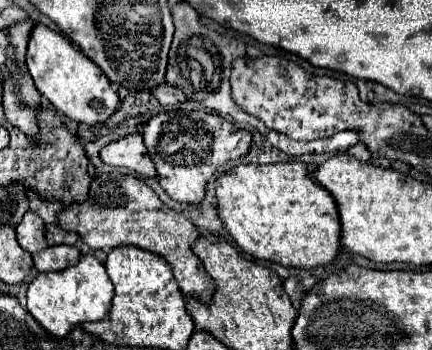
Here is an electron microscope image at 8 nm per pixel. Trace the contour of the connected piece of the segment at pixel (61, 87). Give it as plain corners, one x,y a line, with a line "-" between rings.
36,25
26,53
26,65
34,79
36,89
66,117
78,123
104,123
120,105
120,97
110,79
102,73
102,69
90,61
76,45
72,45
58,31
48,29
46,25

